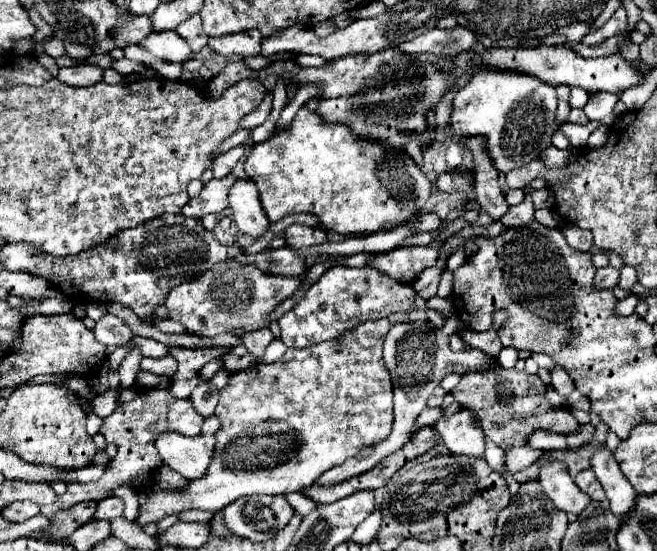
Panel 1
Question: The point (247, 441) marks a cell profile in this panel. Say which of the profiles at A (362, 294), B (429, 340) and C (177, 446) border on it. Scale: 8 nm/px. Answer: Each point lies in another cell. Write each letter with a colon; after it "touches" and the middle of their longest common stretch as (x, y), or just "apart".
A: touches (337, 338)
B: touches (393, 410)
C: touches (209, 464)

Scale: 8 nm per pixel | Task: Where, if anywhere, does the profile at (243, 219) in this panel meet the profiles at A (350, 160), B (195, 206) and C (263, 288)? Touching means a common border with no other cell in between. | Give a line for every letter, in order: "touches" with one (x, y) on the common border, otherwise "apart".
A: touches (260, 199)
B: touches (229, 192)
C: apart

